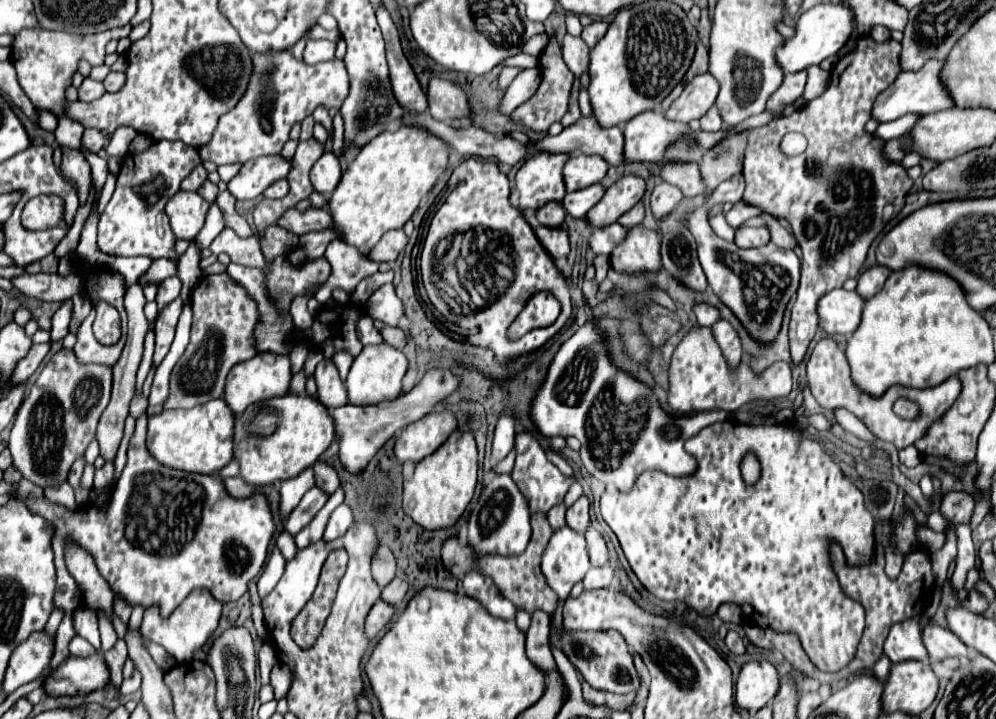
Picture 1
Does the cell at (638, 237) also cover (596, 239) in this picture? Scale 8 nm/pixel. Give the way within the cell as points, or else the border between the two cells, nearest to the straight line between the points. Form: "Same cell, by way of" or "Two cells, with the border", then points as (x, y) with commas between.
Two cells, with the border (609, 256), (611, 255), (611, 252), (614, 251), (614, 249), (619, 244), (623, 243), (623, 240), (626, 240), (627, 232), (630, 232), (630, 228)

